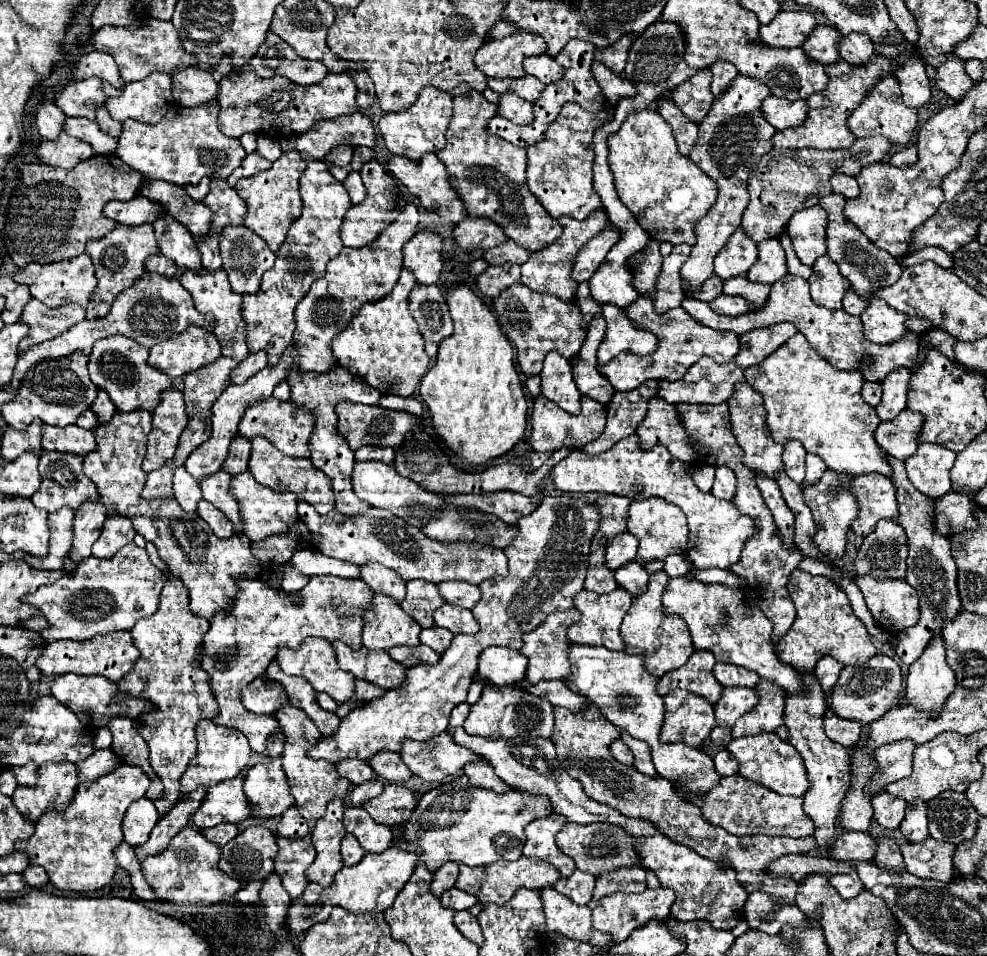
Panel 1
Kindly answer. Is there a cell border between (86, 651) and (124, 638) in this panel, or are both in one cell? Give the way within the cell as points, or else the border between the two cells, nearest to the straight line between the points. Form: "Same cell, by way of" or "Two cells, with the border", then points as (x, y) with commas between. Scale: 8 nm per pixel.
Same cell, by way of (105, 643)

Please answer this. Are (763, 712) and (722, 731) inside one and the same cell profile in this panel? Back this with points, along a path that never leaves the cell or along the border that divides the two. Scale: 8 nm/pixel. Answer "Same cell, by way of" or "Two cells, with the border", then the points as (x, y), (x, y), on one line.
Two cells, with the border (732, 740), (732, 729), (735, 727), (736, 721), (743, 714), (753, 710), (759, 703), (759, 693), (755, 687)

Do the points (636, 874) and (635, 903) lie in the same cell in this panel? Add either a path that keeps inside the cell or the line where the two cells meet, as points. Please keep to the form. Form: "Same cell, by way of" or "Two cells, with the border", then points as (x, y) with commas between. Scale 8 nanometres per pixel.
Two cells, with the border (592, 909), (599, 904), (602, 897), (611, 896), (612, 893), (625, 892), (626, 894), (637, 894), (637, 892), (644, 892), (647, 888)

